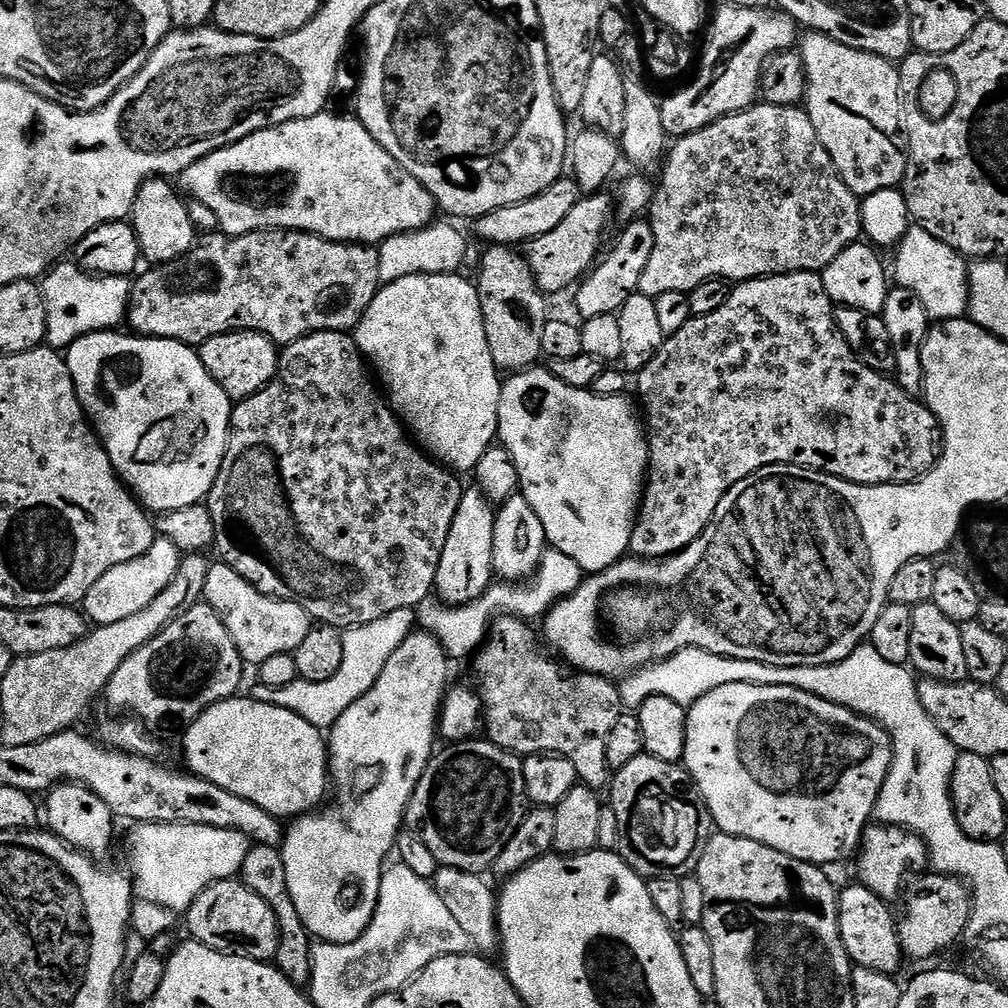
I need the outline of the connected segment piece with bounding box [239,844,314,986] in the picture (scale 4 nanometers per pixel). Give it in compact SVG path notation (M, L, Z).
M265 844L249 847L246 862L242 862L240 867L239 879L243 880L244 885L250 890L254 890L254 894L258 894L258 898L262 898L262 902L266 902L266 906L270 906L278 918L280 945L276 951L275 967L279 968L292 984L311 985L314 938L306 930L302 918L298 918L298 910L294 910L294 898L290 898L290 886L286 886L286 862L283 851Z

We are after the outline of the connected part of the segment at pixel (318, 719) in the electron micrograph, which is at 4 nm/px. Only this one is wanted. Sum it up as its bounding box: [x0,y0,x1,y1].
[250,548,583,730]

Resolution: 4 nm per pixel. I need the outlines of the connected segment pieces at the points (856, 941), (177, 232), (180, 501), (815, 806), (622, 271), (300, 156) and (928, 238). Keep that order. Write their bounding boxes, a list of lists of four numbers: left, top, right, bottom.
[[838,882,906,976],[130,178,198,266],[66,330,233,514],[683,684,892,866],[575,218,654,320],[182,110,437,246],[893,224,971,321]]

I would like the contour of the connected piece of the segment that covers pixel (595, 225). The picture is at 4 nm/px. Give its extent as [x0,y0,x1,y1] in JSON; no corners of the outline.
[523,195,614,294]

